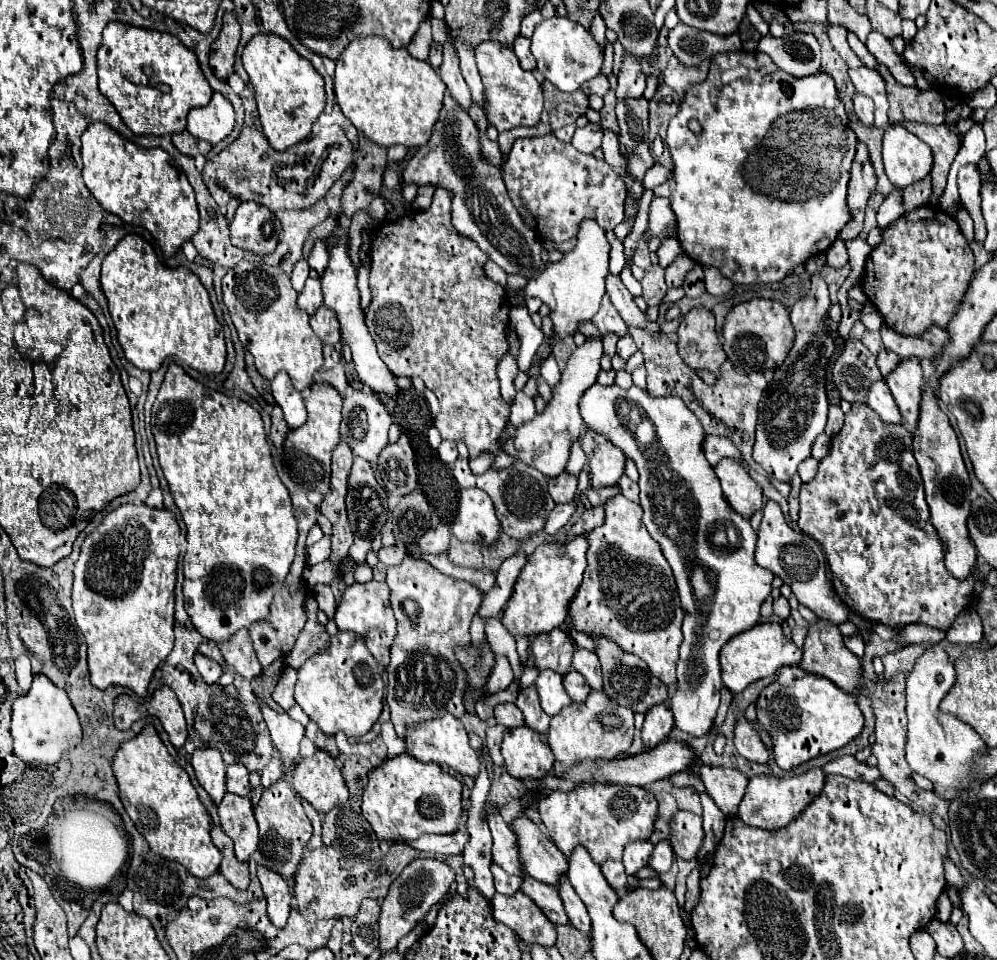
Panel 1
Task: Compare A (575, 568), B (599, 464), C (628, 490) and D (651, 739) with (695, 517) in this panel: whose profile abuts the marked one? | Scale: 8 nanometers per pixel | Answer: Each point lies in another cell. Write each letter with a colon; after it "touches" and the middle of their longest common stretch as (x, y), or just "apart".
A: apart
B: touches (609, 441)
C: touches (639, 492)
D: touches (672, 713)

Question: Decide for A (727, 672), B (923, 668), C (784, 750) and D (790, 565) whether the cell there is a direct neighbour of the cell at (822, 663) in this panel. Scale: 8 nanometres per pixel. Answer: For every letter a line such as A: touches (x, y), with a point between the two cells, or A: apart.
A: touches (801, 657)
B: apart
C: touches (826, 678)
D: touches (829, 619)

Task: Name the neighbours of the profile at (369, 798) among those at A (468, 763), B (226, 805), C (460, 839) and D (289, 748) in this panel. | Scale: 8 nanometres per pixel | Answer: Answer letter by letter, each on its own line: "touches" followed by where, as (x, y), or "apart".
A: touches (423, 760)
B: apart
C: touches (435, 834)
D: apart

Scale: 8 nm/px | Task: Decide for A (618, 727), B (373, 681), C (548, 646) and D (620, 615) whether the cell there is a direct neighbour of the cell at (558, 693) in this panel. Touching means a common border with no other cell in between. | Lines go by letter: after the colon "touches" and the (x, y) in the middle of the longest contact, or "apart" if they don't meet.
A: touches (561, 708)
B: apart
C: touches (553, 671)
D: apart

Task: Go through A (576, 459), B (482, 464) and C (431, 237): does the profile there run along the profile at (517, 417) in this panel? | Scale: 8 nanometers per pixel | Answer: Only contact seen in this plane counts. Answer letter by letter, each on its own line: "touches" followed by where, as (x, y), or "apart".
A: apart
B: apart
C: touches (510, 413)

